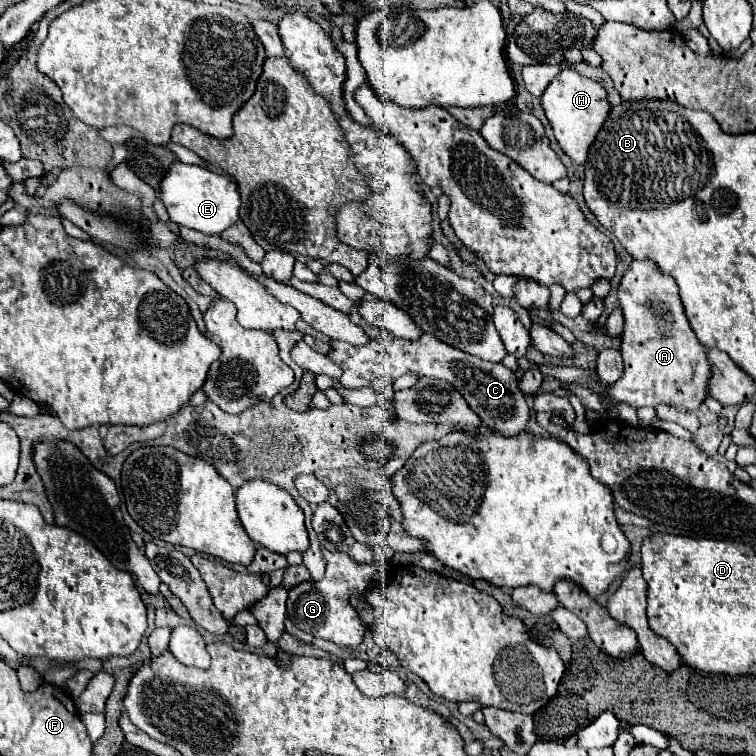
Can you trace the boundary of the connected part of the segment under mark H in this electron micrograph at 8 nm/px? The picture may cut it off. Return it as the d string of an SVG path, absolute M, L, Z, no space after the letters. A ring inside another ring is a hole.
M562 70L544 90L540 104L554 130L554 138L558 140L564 154L574 164L584 164L586 156L588 156L588 148L594 142L596 134L600 132L600 128L610 112L606 90L598 82L578 74L576 70Z

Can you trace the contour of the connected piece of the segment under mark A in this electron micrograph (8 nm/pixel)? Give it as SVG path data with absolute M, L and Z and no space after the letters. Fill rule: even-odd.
M634 260L622 276L618 296L624 312L624 332L620 336L624 374L600 396L608 418L618 418L618 404L630 404L632 408L670 404L696 410L710 392L710 360L690 328L676 282L658 272L652 260Z

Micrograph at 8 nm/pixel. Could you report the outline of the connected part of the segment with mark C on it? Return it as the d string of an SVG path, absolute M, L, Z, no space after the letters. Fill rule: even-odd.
M422 334L420 340L412 342L412 340L402 340L402 338L378 338L368 342L366 346L352 346L348 342L340 342L334 340L332 342L332 352L328 354L330 360L334 360L342 370L342 378L340 384L346 388L364 388L370 386L370 382L374 378L380 376L392 376L392 378L400 378L402 374L420 374L420 376L428 376L428 378L440 378L446 380L450 384L454 384L454 388L458 388L458 392L462 392L462 396L466 398L466 402L470 404L470 408L480 416L480 420L494 432L500 436L516 436L520 432L526 430L526 424L530 420L530 406L526 404L526 396L522 390L518 390L518 378L512 370L508 370L504 364L494 364L494 362L486 362L486 360L478 360L478 356L470 356L466 352L460 352L458 348L450 348L448 344L436 340L430 334Z

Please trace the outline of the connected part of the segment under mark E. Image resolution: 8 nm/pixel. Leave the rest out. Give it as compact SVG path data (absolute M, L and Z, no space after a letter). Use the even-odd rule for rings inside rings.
M174 162L166 170L166 176L162 178L158 198L162 200L172 222L176 222L178 226L198 230L208 236L224 232L228 226L232 226L238 220L240 194L238 194L236 184L224 174L216 174L200 166Z

